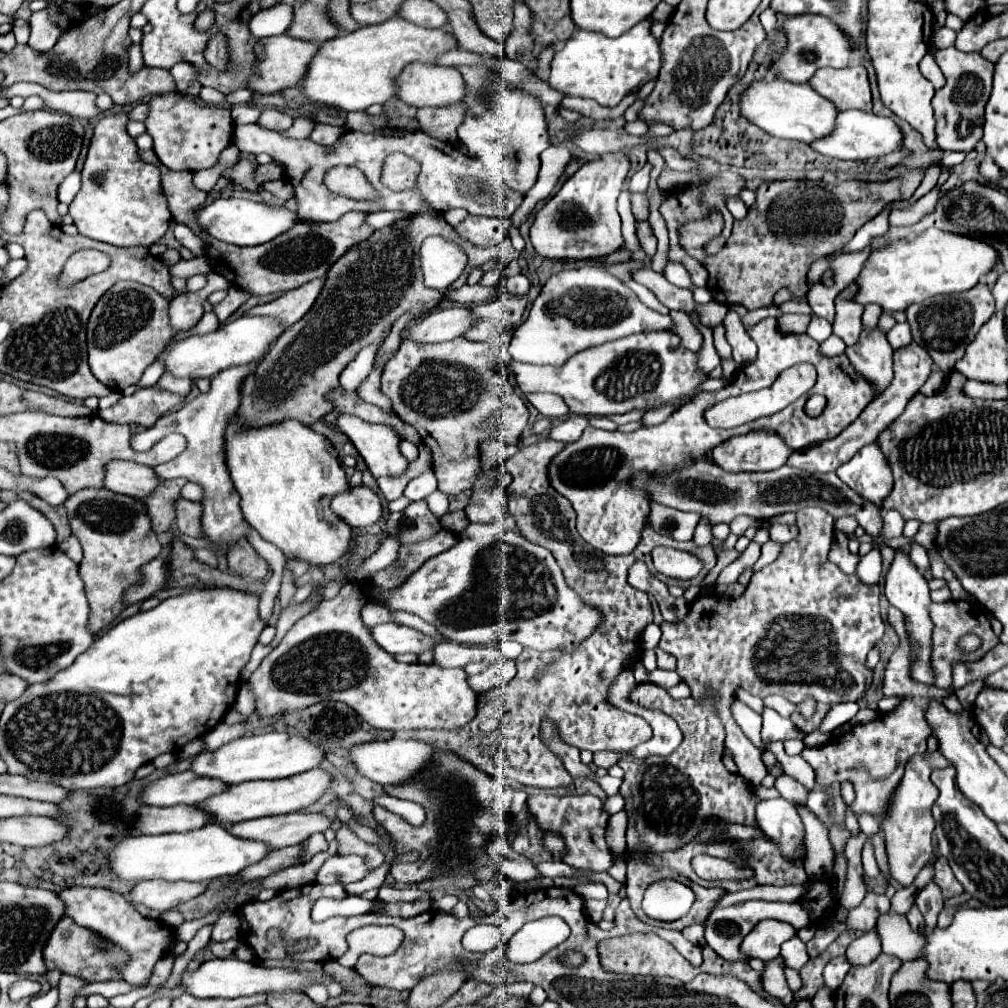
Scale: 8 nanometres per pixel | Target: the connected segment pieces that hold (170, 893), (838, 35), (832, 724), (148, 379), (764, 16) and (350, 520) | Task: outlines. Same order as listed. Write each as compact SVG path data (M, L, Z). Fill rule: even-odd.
M152 879L152 881L140 881L128 895L130 901L142 903L156 911L168 911L174 909L178 903L190 901L206 891L206 883L190 883L190 881L164 881L164 879Z
M812 13L796 15L784 21L784 33L788 35L788 47L778 55L774 63L780 79L792 83L808 83L808 79L816 73L816 69L848 67L850 53L854 49L850 47L850 39L846 37L846 33L832 19L824 15L812 15Z
M838 703L838 705L834 705L834 707L828 711L828 715L824 717L824 721L822 721L822 725L820 725L820 731L832 733L832 731L838 729L840 725L852 721L852 717L858 713L858 709L860 709L858 703L852 703L852 705L850 705L850 703Z
M156 359L152 365L146 367L146 371L144 371L142 379L138 381L138 385L140 385L140 387L150 387L150 385L154 385L162 375L164 375L164 361L162 361L162 359Z
M768 7L766 11L762 11L762 13L760 13L760 21L762 21L762 25L764 25L766 33L772 33L772 31L776 29L776 23L778 23L778 17L776 17L776 11Z
M352 487L344 495L336 495L332 509L352 527L368 527L382 519L384 509L380 497L368 487Z

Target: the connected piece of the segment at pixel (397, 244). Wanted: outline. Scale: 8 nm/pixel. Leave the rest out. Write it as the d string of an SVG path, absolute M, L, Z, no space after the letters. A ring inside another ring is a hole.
M434 211L416 213L414 217L374 231L366 243L348 251L330 267L326 285L312 311L284 331L254 373L244 379L240 387L240 407L236 411L238 425L268 427L286 419L296 419L310 427L334 409L328 393L340 385L340 373L360 349L372 343L382 343L400 315L408 311L422 315L438 307L444 293L424 287L420 271L420 245L430 235L454 241L468 255L466 271L456 283L452 283L452 289L462 287L474 267L482 267L488 259L500 255L500 247L482 249L462 241L444 217Z

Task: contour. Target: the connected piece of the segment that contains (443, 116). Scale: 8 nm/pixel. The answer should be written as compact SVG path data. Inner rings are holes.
M456 103L456 113L451 110L450 118L450 107L424 107L418 109L416 119L420 121L420 129L424 133L445 143L456 143L457 129L464 121L466 109L466 103ZM452 119L454 119L453 122Z

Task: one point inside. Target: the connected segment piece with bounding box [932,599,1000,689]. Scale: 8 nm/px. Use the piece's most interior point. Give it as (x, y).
(955, 618)

